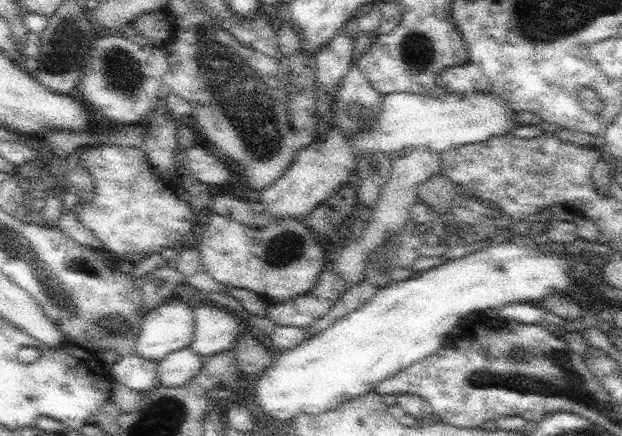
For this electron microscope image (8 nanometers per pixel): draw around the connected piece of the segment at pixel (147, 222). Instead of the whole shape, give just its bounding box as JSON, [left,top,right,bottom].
[71,145,198,266]

